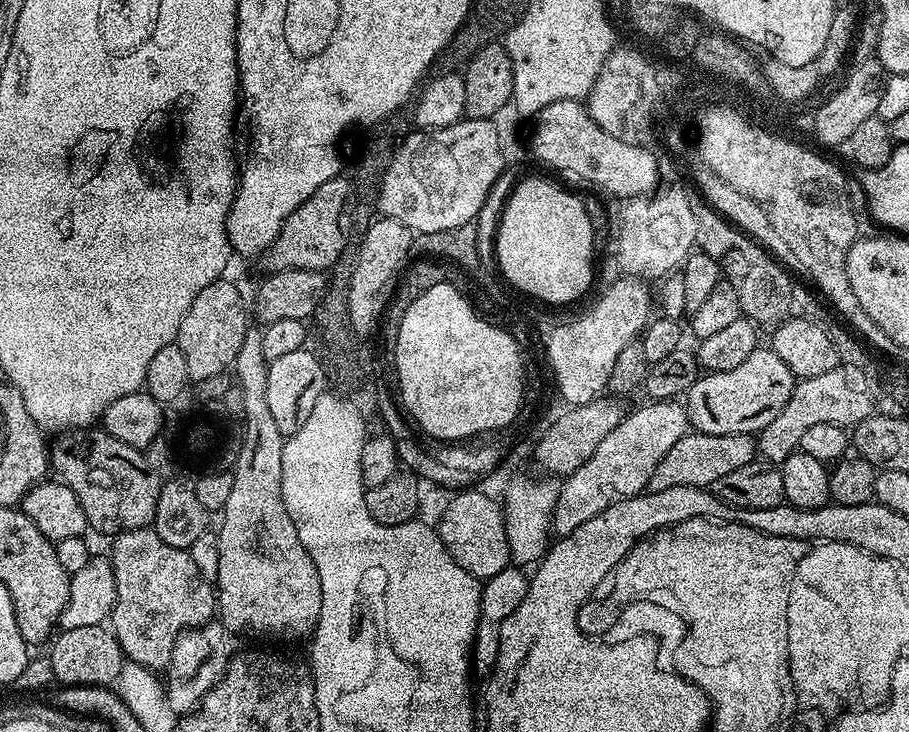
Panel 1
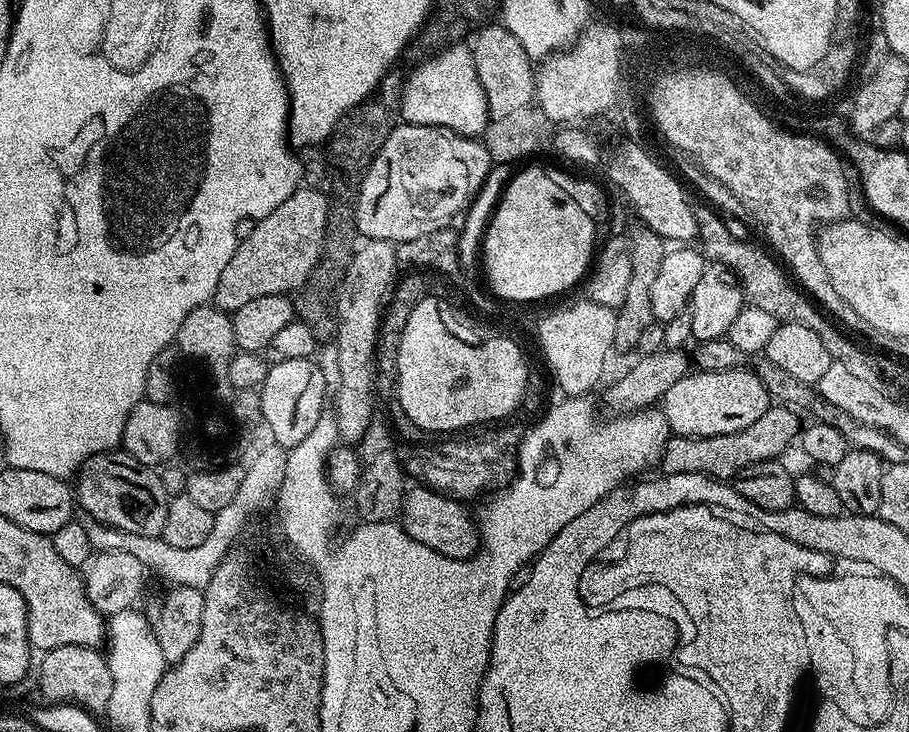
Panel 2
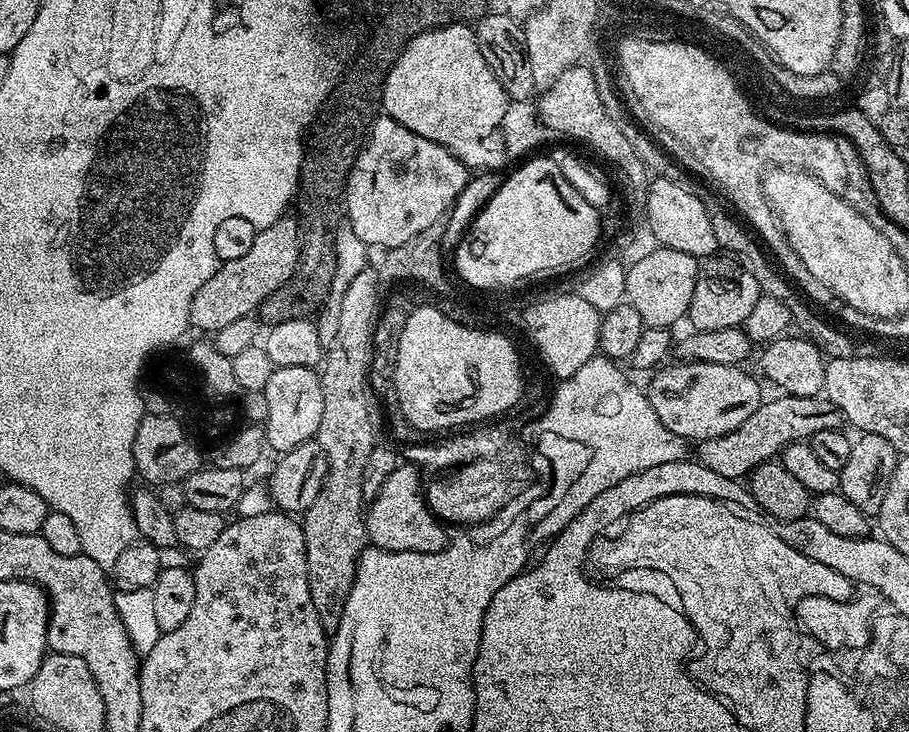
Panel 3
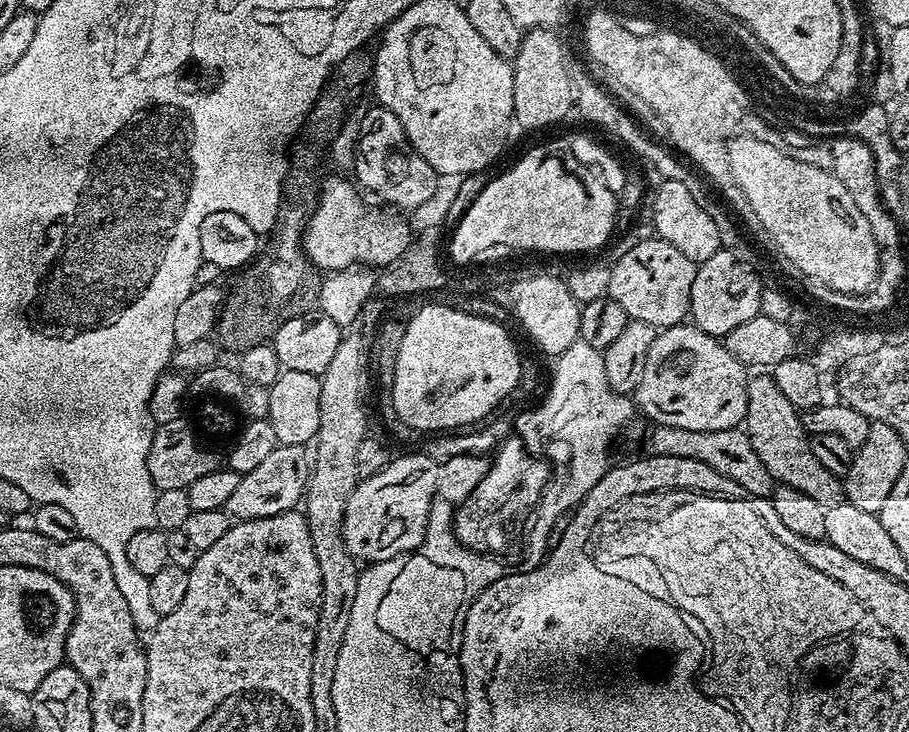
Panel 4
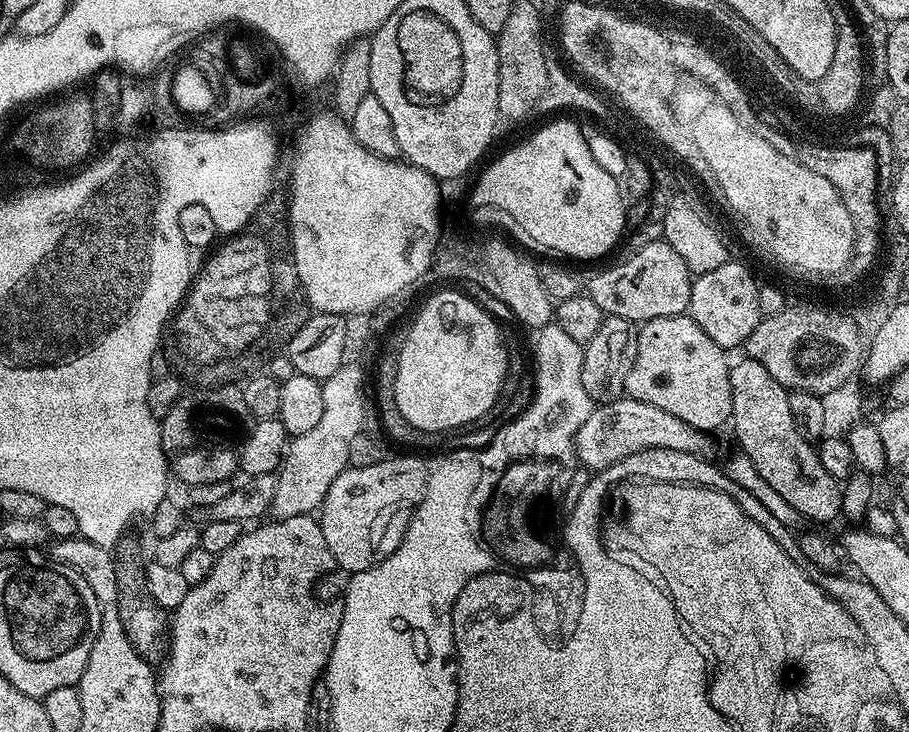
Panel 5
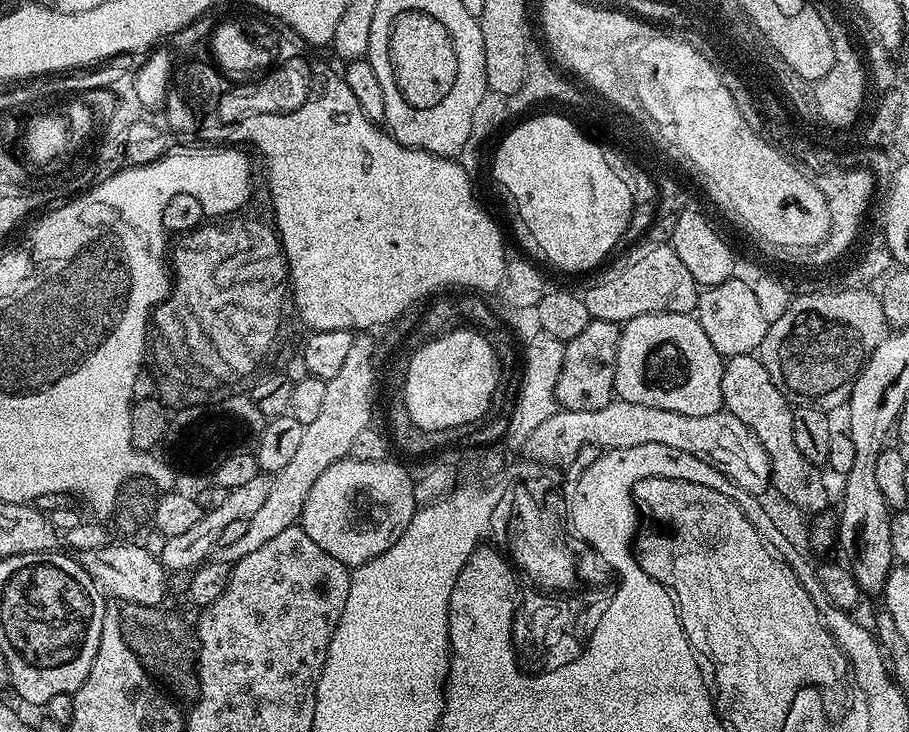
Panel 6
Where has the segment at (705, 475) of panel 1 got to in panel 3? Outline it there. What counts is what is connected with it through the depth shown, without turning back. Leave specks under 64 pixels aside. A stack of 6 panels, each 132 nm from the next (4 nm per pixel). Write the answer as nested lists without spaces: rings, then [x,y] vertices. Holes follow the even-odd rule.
[[[776,394],[773,400],[765,399],[742,426],[730,430],[721,436],[699,441],[695,449],[695,459],[702,466],[710,466],[710,470],[718,470],[722,478],[740,480],[753,472],[759,464],[779,457],[787,444],[807,441],[808,437],[818,434],[818,430],[840,428],[842,417],[838,406],[830,402],[827,396],[786,396]]]

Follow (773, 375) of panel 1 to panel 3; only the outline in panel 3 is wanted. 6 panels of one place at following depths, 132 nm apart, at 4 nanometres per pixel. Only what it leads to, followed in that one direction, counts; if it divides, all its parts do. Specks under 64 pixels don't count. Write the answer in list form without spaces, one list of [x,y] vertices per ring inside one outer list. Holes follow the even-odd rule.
[[[693,360],[675,363],[653,371],[652,381],[646,384],[650,406],[654,406],[654,414],[662,418],[662,426],[666,426],[666,430],[674,430],[674,434],[689,442],[709,440],[742,426],[742,422],[760,408],[761,381],[743,372],[743,367]]]

